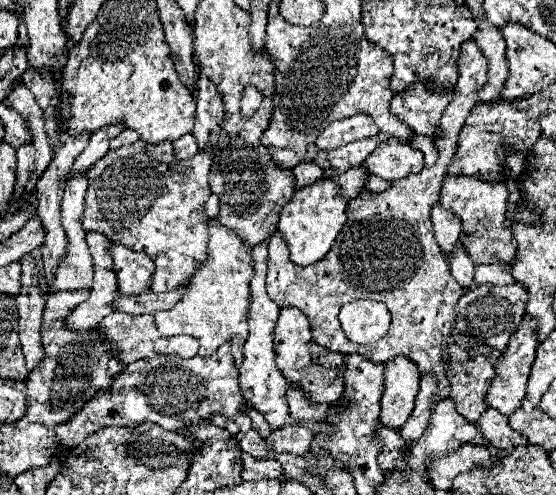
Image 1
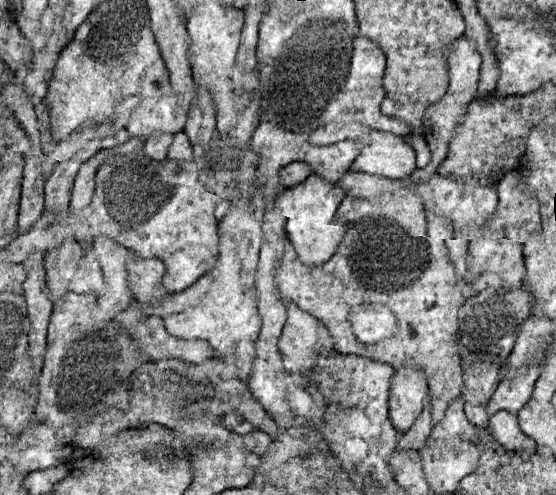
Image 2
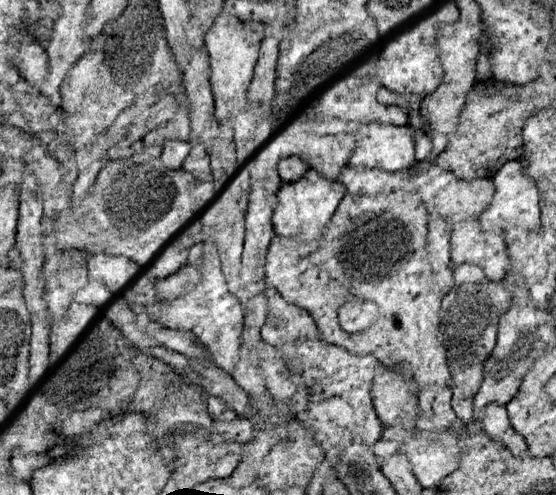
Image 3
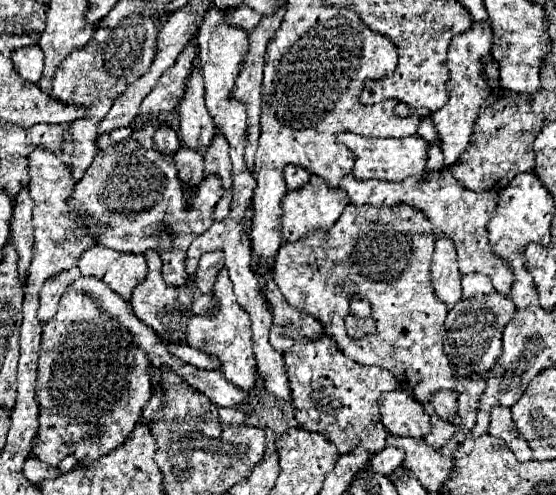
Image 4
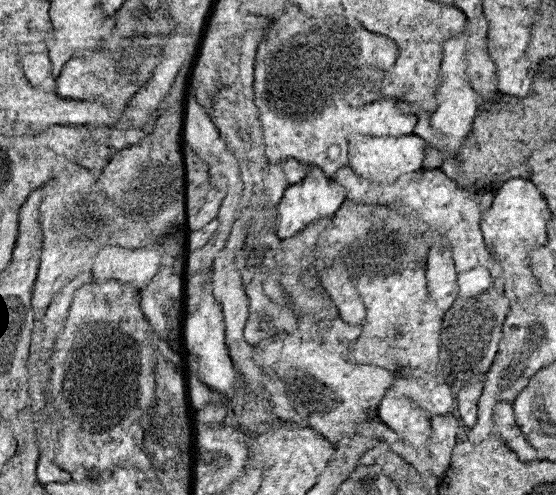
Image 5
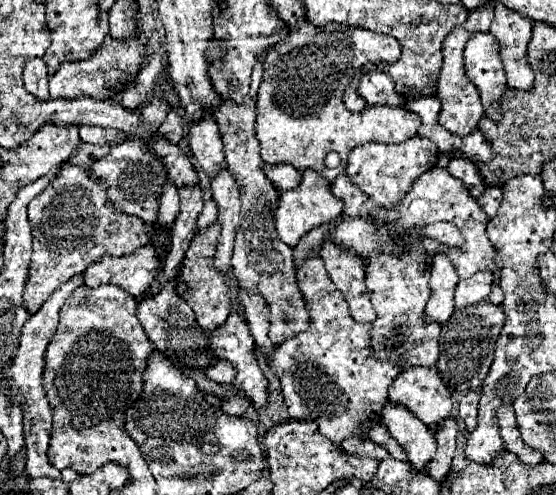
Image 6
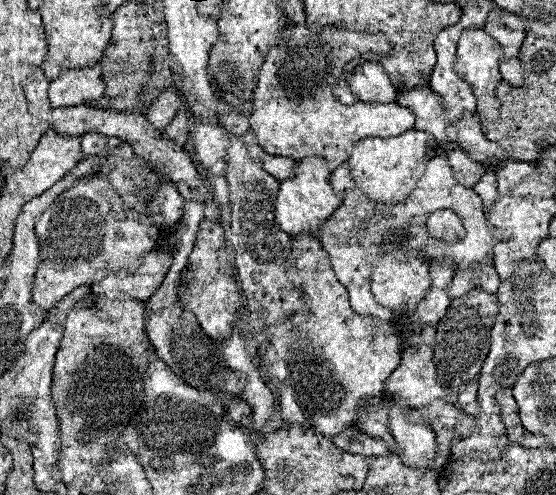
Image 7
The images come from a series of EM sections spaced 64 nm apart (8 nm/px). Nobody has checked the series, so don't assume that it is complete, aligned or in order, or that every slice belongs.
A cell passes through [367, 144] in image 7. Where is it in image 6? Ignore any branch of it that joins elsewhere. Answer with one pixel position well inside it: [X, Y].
[384, 171]

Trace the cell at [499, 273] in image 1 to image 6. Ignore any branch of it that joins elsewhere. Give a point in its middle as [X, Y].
[479, 288]

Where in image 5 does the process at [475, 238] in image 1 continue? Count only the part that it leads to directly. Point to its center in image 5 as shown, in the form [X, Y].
[452, 212]

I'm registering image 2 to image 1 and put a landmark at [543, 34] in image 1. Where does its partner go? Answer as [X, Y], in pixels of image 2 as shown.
[535, 33]

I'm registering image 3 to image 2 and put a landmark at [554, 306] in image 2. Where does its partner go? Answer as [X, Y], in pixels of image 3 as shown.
[538, 296]

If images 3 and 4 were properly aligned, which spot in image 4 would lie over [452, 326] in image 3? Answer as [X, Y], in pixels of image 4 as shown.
[460, 334]

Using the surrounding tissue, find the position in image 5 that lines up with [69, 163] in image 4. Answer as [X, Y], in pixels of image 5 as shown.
[82, 165]

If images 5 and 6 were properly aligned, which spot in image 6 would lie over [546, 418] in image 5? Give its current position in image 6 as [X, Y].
[545, 420]

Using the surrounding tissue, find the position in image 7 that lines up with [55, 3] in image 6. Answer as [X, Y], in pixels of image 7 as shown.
[52, 8]

